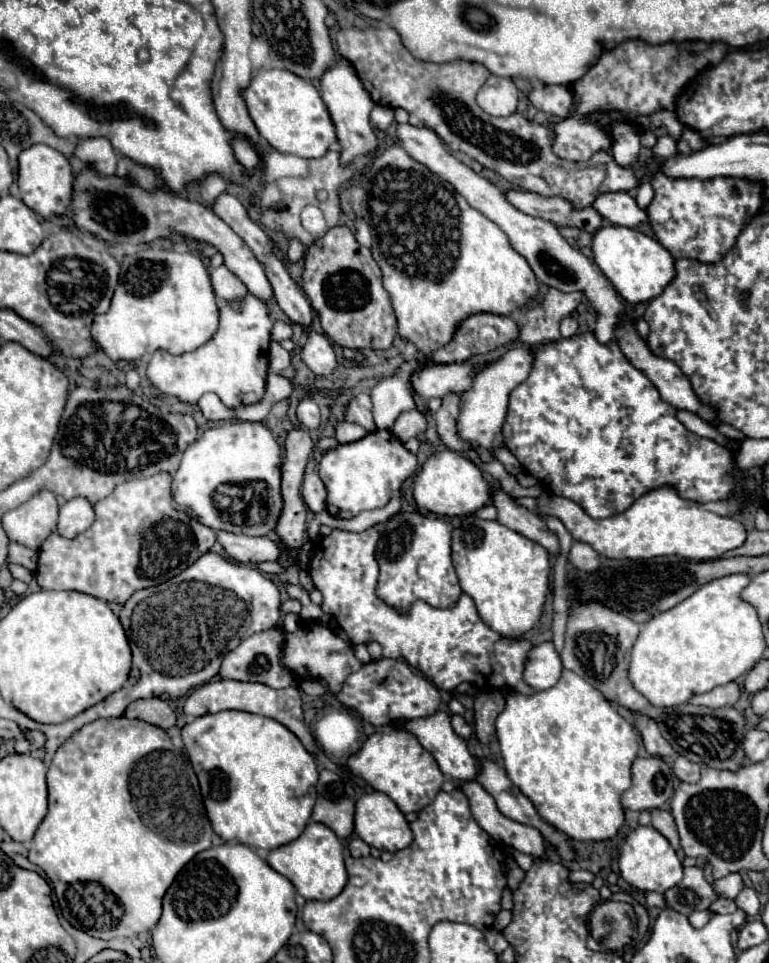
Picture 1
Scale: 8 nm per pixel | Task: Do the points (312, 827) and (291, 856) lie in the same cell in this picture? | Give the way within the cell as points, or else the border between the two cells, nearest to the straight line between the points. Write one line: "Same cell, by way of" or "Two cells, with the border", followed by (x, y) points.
Same cell, by way of (304, 845)

